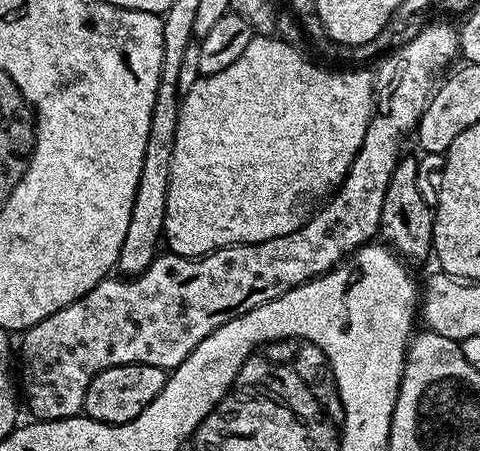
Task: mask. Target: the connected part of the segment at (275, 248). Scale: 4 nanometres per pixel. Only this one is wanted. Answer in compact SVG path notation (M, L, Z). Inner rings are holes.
M428 26L406 42L397 45L381 61L385 62L375 67L372 96L374 113L366 128L366 136L350 164L348 175L325 201L329 202L305 226L304 223L297 225L294 232L274 240L224 246L202 258L161 253L152 261L150 268L146 268L146 272L135 276L109 276L86 292L86 296L74 300L74 304L46 316L46 320L23 331L20 350L18 346L18 386L23 401L24 398L28 401L28 410L33 419L53 422L77 417L83 411L90 380L94 380L94 376L106 368L122 364L154 364L169 372L175 370L186 361L190 352L194 352L194 348L198 348L198 344L202 344L202 340L206 340L206 336L222 328L222 324L270 300L281 298L286 292L310 280L321 278L379 235L382 204L386 204L386 184L390 184L390 176L394 176L394 168L402 157L400 145L411 130L413 133L419 127L432 93L440 85L449 67L457 61L456 54L458 58L462 50L461 35L457 27L455 30L452 26Z

